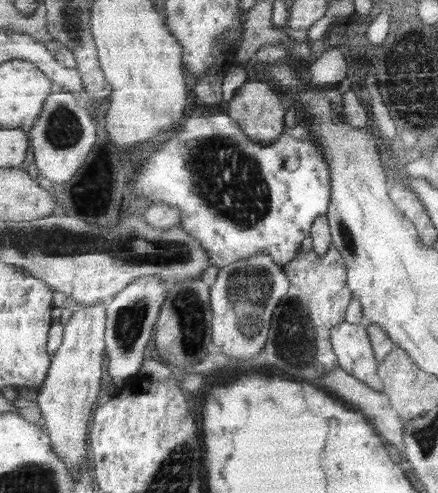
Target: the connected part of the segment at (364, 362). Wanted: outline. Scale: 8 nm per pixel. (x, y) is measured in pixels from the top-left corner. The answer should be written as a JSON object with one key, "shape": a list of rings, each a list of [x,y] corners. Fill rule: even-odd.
{"shape":[[[345,321],[334,326],[331,344],[343,370],[368,384],[373,390],[384,392],[384,381],[379,376],[379,363],[365,322],[349,324]]]}

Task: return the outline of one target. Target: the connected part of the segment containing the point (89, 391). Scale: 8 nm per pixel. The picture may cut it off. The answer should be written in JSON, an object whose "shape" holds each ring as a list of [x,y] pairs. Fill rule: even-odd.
{"shape":[[[105,304],[85,305],[74,312],[70,323],[64,327],[63,345],[52,359],[52,368],[43,384],[37,390],[36,402],[45,419],[54,451],[68,464],[72,472],[79,475],[87,457],[87,441],[90,440],[93,406],[100,397],[103,384],[103,364],[107,347],[106,322],[108,309]]]}

